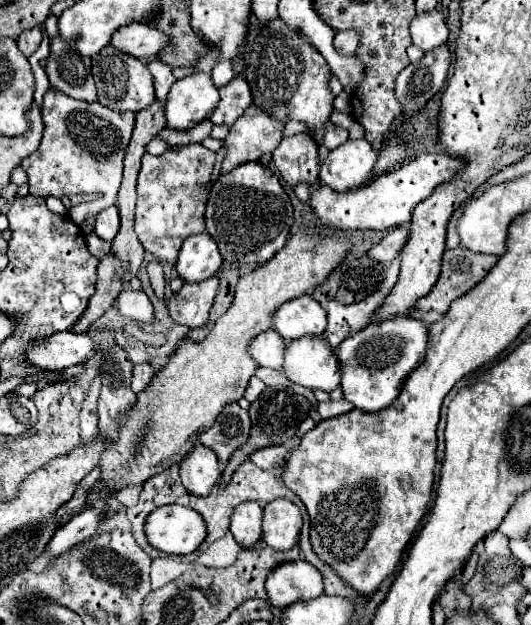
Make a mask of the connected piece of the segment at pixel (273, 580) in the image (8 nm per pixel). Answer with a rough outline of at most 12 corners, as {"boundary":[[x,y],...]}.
{"boundary":[[305,560],[277,566],[265,582],[271,606],[287,608],[323,594]]}

